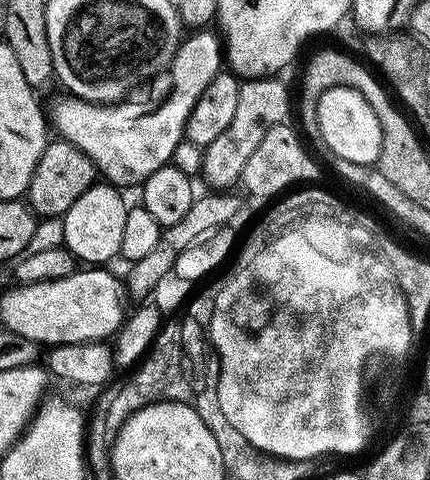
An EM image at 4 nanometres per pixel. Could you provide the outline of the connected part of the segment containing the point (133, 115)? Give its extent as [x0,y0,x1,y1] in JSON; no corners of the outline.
[50,30,226,186]

